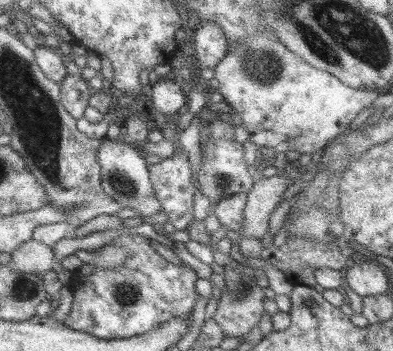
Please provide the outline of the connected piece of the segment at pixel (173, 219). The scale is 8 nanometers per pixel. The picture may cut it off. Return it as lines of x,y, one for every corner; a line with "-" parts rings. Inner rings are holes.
173,150
172,156
148,166
148,178
152,195
160,206
160,211
168,217
168,222
174,230
184,230
194,220
192,196
197,189
196,169
191,170
188,163
187,154
184,150
-
190,180
196,181
194,187

